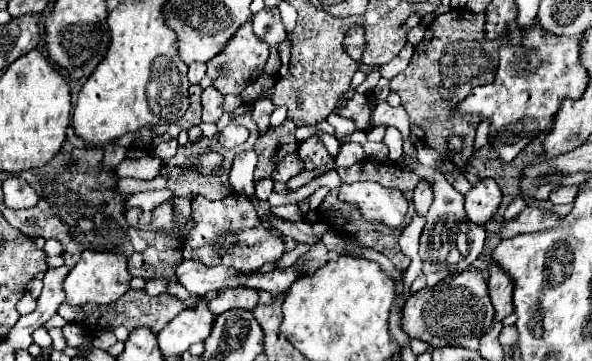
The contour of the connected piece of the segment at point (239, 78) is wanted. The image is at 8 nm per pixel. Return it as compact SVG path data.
M247 22L235 32L235 36L225 46L225 50L207 62L207 76L213 80L213 86L221 94L239 96L241 90L247 88L249 84L253 84L257 74L261 74L267 58L269 58L269 46L263 40L259 40L259 36L251 28L251 22Z

